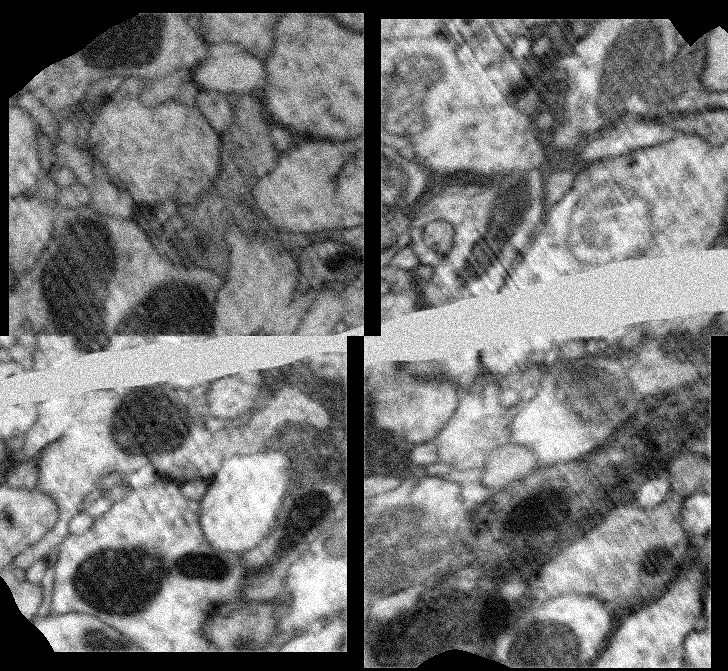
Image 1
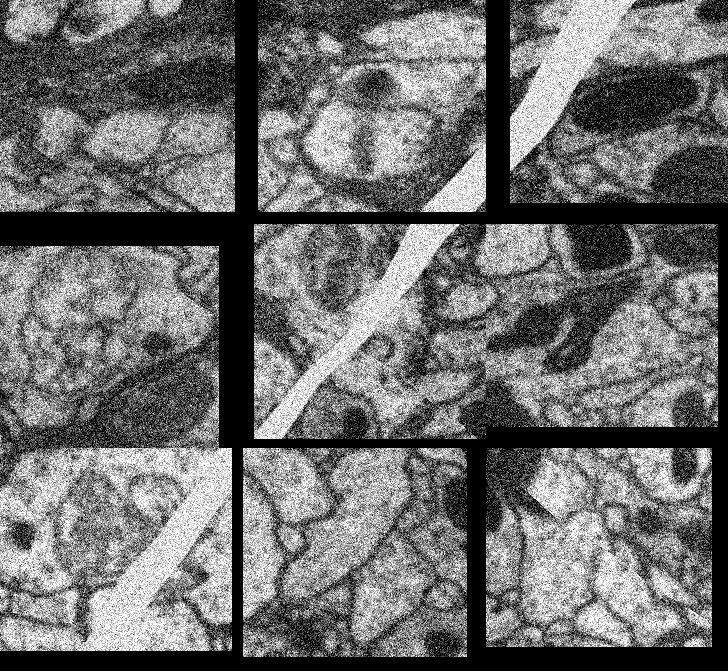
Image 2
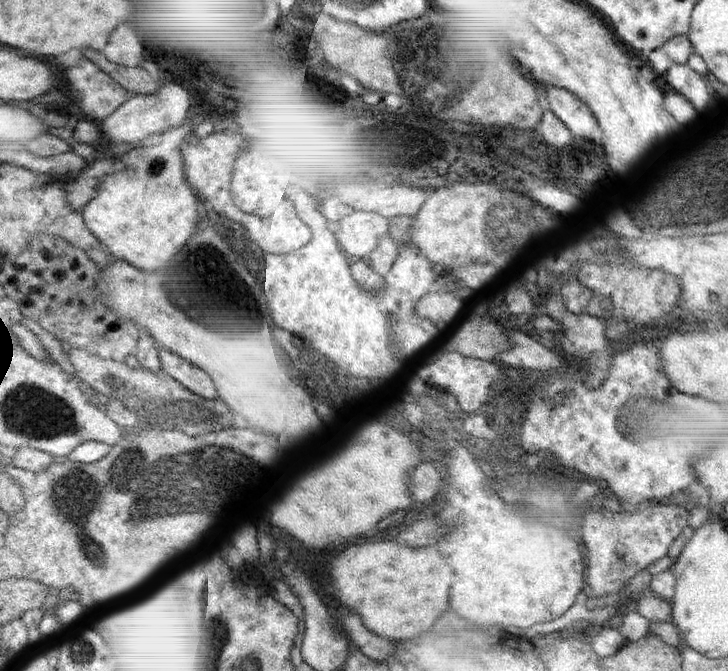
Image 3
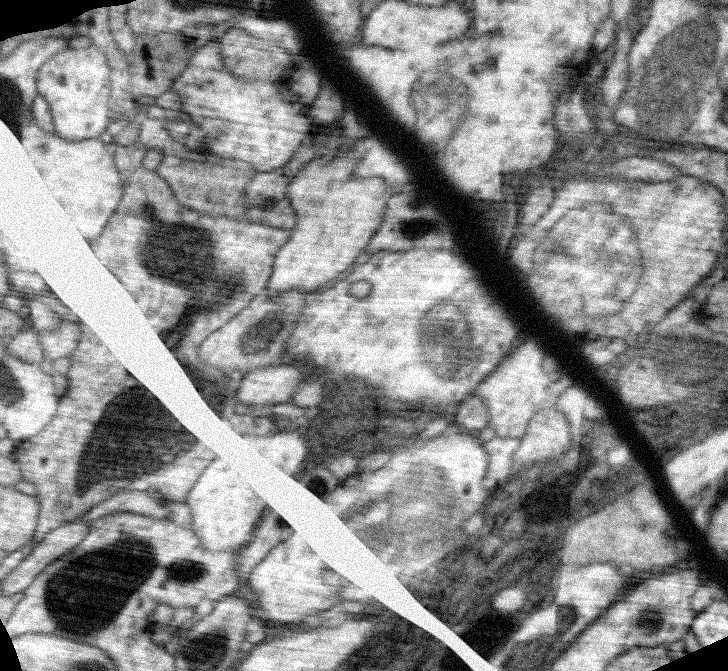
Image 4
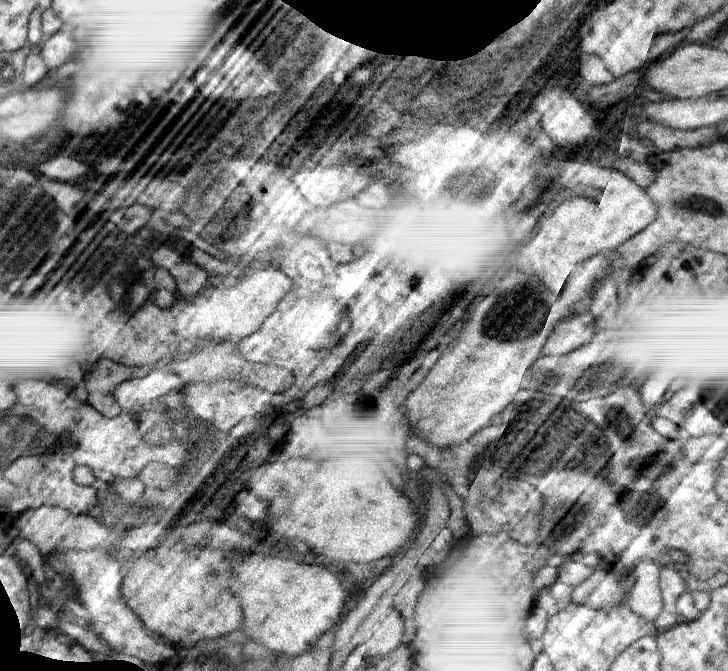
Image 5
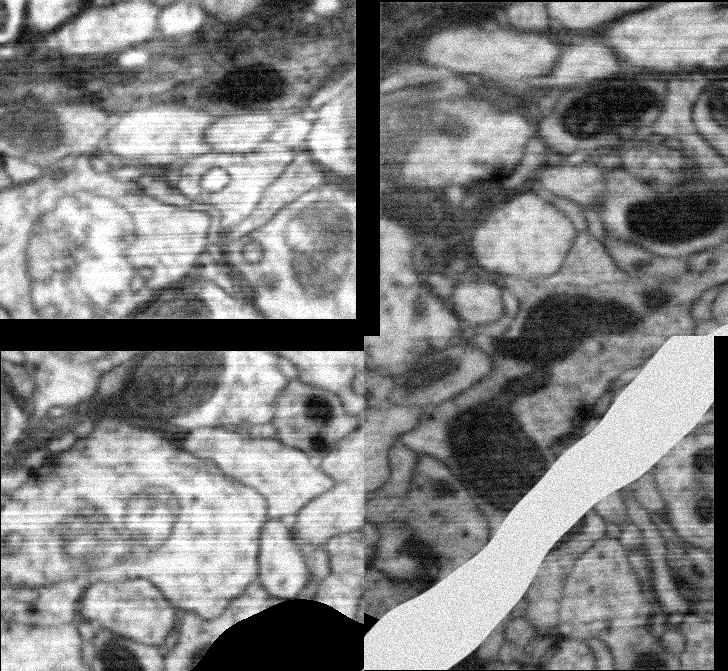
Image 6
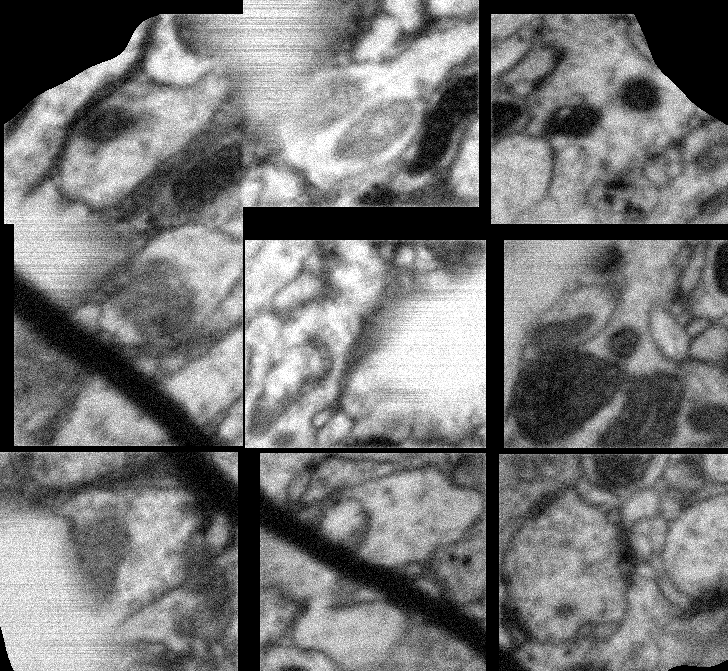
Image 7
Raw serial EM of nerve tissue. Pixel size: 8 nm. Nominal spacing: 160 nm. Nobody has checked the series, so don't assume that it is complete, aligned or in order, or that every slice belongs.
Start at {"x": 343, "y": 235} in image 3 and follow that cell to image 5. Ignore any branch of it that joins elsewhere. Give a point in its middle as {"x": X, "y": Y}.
{"x": 350, "y": 223}

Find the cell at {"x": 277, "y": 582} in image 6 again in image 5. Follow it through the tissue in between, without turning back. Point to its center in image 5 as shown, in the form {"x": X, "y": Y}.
{"x": 383, "y": 633}

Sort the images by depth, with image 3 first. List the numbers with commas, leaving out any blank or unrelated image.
3, 5, 7, 1, 4, 6, 2

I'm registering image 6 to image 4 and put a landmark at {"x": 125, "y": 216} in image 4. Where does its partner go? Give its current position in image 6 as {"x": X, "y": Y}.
{"x": 570, "y": 556}

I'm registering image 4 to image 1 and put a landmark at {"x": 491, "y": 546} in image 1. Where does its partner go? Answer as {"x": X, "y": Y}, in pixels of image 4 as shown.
{"x": 487, "y": 548}

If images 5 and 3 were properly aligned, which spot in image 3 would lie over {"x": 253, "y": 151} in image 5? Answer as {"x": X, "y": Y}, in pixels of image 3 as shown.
{"x": 479, "y": 174}

